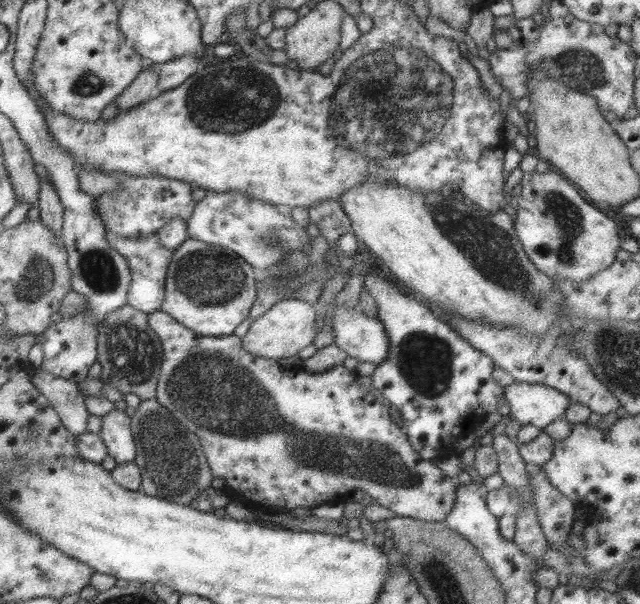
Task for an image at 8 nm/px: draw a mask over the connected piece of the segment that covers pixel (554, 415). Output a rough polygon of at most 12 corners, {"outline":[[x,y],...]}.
{"outline":[[540,383],[502,388],[513,420],[543,429],[571,400]]}

